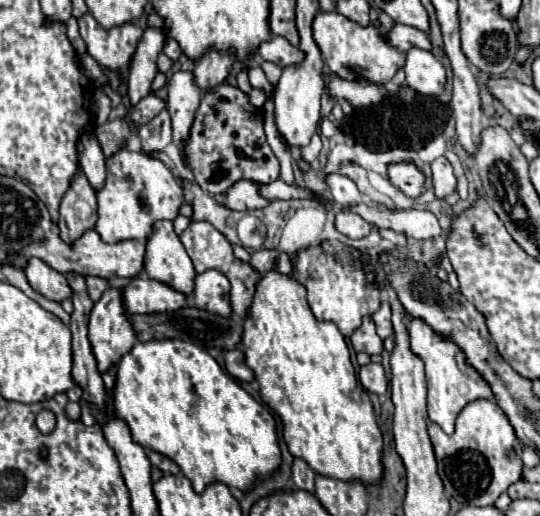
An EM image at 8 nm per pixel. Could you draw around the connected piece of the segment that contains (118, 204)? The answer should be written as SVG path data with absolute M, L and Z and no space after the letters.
M121 149L107 159L107 181L105 187L97 191L97 201L99 219L95 231L107 243L119 243L125 239L145 241L151 235L155 221L173 221L179 215L185 195L179 181L159 159L141 155L141 151Z

